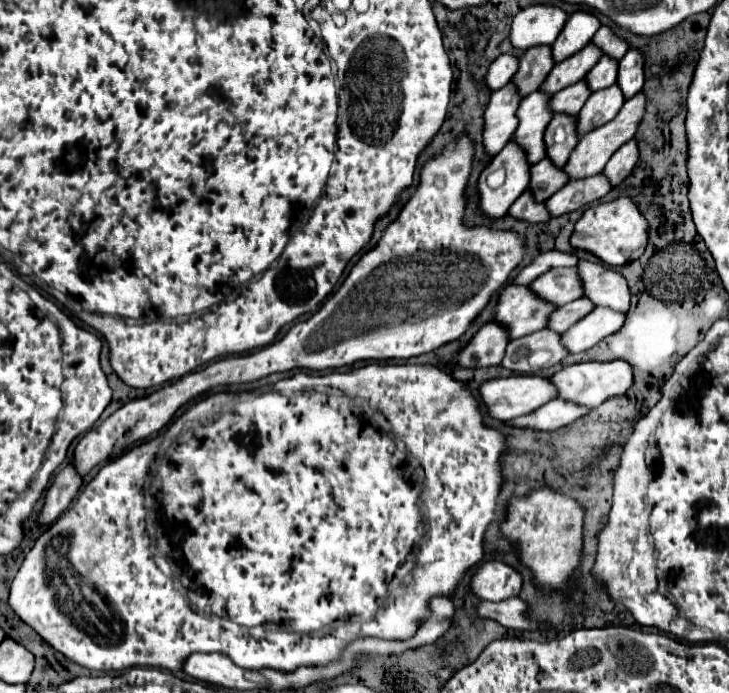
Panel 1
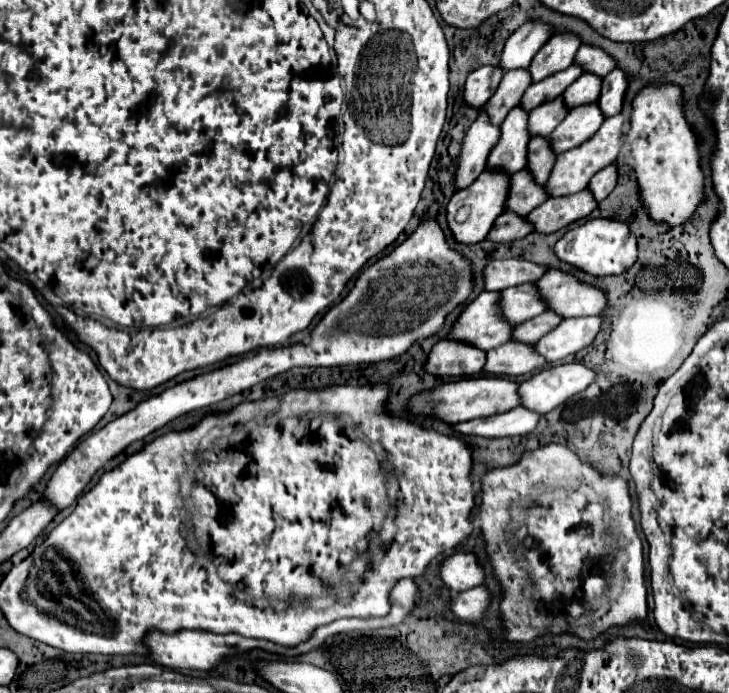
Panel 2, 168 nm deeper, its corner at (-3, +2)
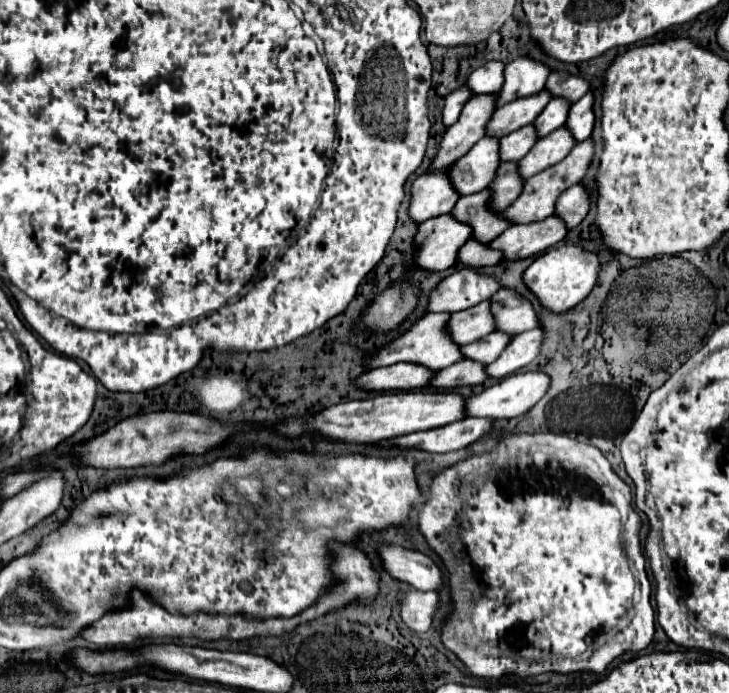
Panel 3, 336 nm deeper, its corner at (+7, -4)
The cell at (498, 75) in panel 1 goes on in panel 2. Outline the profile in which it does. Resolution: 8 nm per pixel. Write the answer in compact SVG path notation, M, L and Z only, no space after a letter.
M486 65L480 67L476 71L472 71L464 83L464 101L470 107L482 107L496 91L500 79L502 79L502 71L498 67Z

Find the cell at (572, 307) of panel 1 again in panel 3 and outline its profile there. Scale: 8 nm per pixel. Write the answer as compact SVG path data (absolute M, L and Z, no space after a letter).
M490 333L474 343L468 343L462 347L462 353L464 357L468 359L474 359L474 361L480 361L480 363L490 363L490 361L496 361L498 359L498 353L502 353L502 349L506 349L506 345L510 343L510 333Z

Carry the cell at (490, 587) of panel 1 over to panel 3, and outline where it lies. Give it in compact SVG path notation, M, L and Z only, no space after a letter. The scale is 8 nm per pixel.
M380 545L378 553L382 567L398 581L418 591L440 591L444 587L444 571L428 555L396 545Z

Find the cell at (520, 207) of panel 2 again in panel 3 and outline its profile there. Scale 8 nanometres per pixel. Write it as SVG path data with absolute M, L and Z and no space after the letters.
M490 189L460 197L458 205L452 209L452 215L458 221L468 223L474 229L474 239L482 243L490 243L506 227L510 227L510 221L502 219L498 211L490 209Z

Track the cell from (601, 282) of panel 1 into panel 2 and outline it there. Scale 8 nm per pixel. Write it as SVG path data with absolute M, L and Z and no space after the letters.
M548 271L534 281L534 285L546 303L546 311L552 311L562 319L598 315L606 307L604 291L580 283L562 271Z

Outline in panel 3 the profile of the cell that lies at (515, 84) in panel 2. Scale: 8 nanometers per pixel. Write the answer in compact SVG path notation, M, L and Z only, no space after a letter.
M472 97L464 105L460 119L448 127L430 171L450 165L452 161L458 161L466 151L470 151L472 145L486 135L486 125L494 115L494 107L494 97Z

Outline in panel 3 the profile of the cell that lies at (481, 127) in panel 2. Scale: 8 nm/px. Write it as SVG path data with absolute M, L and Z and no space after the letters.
M450 165L432 171L428 175L422 175L412 183L410 217L416 223L450 213L450 209L456 205L460 193L454 189L448 175L450 175Z

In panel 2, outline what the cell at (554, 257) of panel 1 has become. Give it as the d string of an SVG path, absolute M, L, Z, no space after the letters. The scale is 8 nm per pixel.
M524 259L490 261L484 267L484 291L502 291L506 287L532 283L546 273L546 267L536 267Z

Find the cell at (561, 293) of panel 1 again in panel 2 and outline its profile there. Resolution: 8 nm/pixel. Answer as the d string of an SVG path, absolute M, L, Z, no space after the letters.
M524 283L500 291L498 307L502 311L502 319L506 323L516 323L516 325L544 313L540 295L536 295L532 283Z

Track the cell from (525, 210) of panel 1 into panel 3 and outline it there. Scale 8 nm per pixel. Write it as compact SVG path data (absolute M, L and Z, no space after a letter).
M466 241L458 253L458 261L468 263L472 267L486 267L486 265L496 265L502 261L502 251L492 249L490 245L482 245L480 241Z

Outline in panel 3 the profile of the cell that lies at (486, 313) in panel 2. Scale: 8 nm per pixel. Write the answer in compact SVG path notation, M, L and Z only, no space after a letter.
M428 313L422 317L410 331L402 333L396 341L386 345L380 353L376 353L372 359L368 359L370 367L384 367L384 365L394 365L400 361L410 361L410 363L420 363L430 369L446 369L458 361L462 361L462 347L454 343L448 337L446 331L446 321L450 321L452 313Z

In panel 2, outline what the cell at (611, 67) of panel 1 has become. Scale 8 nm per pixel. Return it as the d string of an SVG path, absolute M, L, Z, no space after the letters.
M580 75L580 79L576 79L576 83L568 87L568 91L564 91L564 107L574 109L586 103L594 103L600 95L600 83L602 79L596 79L596 75Z

